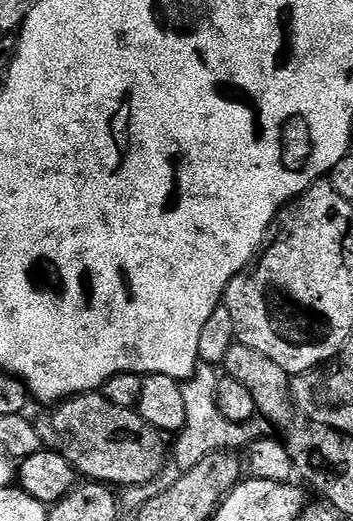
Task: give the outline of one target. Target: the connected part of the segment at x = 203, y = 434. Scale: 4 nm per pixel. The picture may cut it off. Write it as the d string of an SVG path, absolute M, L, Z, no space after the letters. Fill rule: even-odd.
M202 365L195 370L189 379L185 380L182 392L184 401L188 405L188 417L184 421L182 430L177 432L172 443L172 459L179 463L182 471L192 469L192 465L200 465L204 457L208 457L217 451L229 451L231 449L245 448L263 434L263 424L258 421L249 423L233 423L220 413L216 405L216 385L220 378L219 372L213 366ZM262 426L262 427L261 427Z

